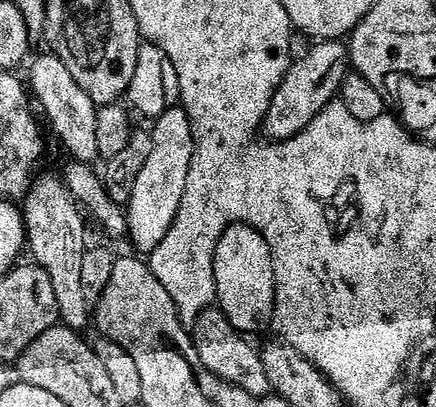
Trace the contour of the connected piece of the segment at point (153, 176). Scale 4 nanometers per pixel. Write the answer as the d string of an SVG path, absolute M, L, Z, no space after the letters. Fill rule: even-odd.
M169 106L163 114L156 117L150 131L153 138L150 158L143 166L134 185L133 196L126 205L127 239L132 240L137 253L144 252L140 254L151 254L158 250L162 238L170 234L170 226L174 226L174 218L178 218L178 210L182 206L182 194L186 194L186 178L190 178L196 145L192 123L182 106Z

